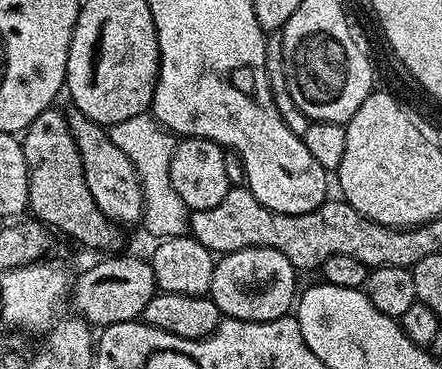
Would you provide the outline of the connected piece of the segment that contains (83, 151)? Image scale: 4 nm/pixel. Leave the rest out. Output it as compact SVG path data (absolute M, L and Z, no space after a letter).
M71 110L66 115L66 121L79 149L80 161L83 162L84 178L88 183L88 190L92 195L100 213L110 219L115 225L122 223L142 223L142 183L138 180L136 169L120 149L112 141L109 130L103 124L92 121L84 113Z

